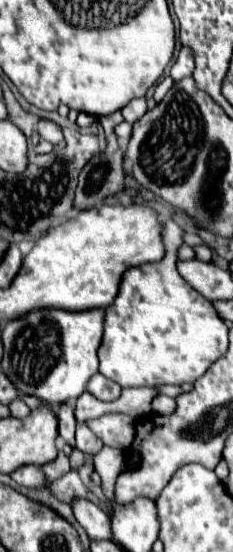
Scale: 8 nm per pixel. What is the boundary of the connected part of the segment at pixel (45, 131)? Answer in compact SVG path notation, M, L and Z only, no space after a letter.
M40 120L40 122L38 122L38 132L40 132L40 136L42 136L44 140L48 140L48 142L52 142L52 144L62 142L62 130L60 130L60 126L58 126L56 122L52 122L52 120Z

